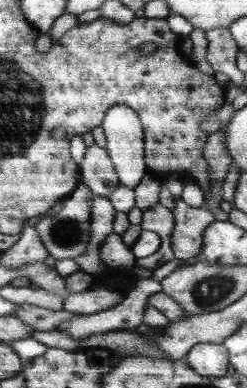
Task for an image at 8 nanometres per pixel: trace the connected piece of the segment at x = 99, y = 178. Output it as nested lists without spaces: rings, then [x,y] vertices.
[[[99,144],[89,146],[81,171],[82,183],[94,189],[95,194],[109,199],[123,185],[113,157],[109,156],[107,148]]]

